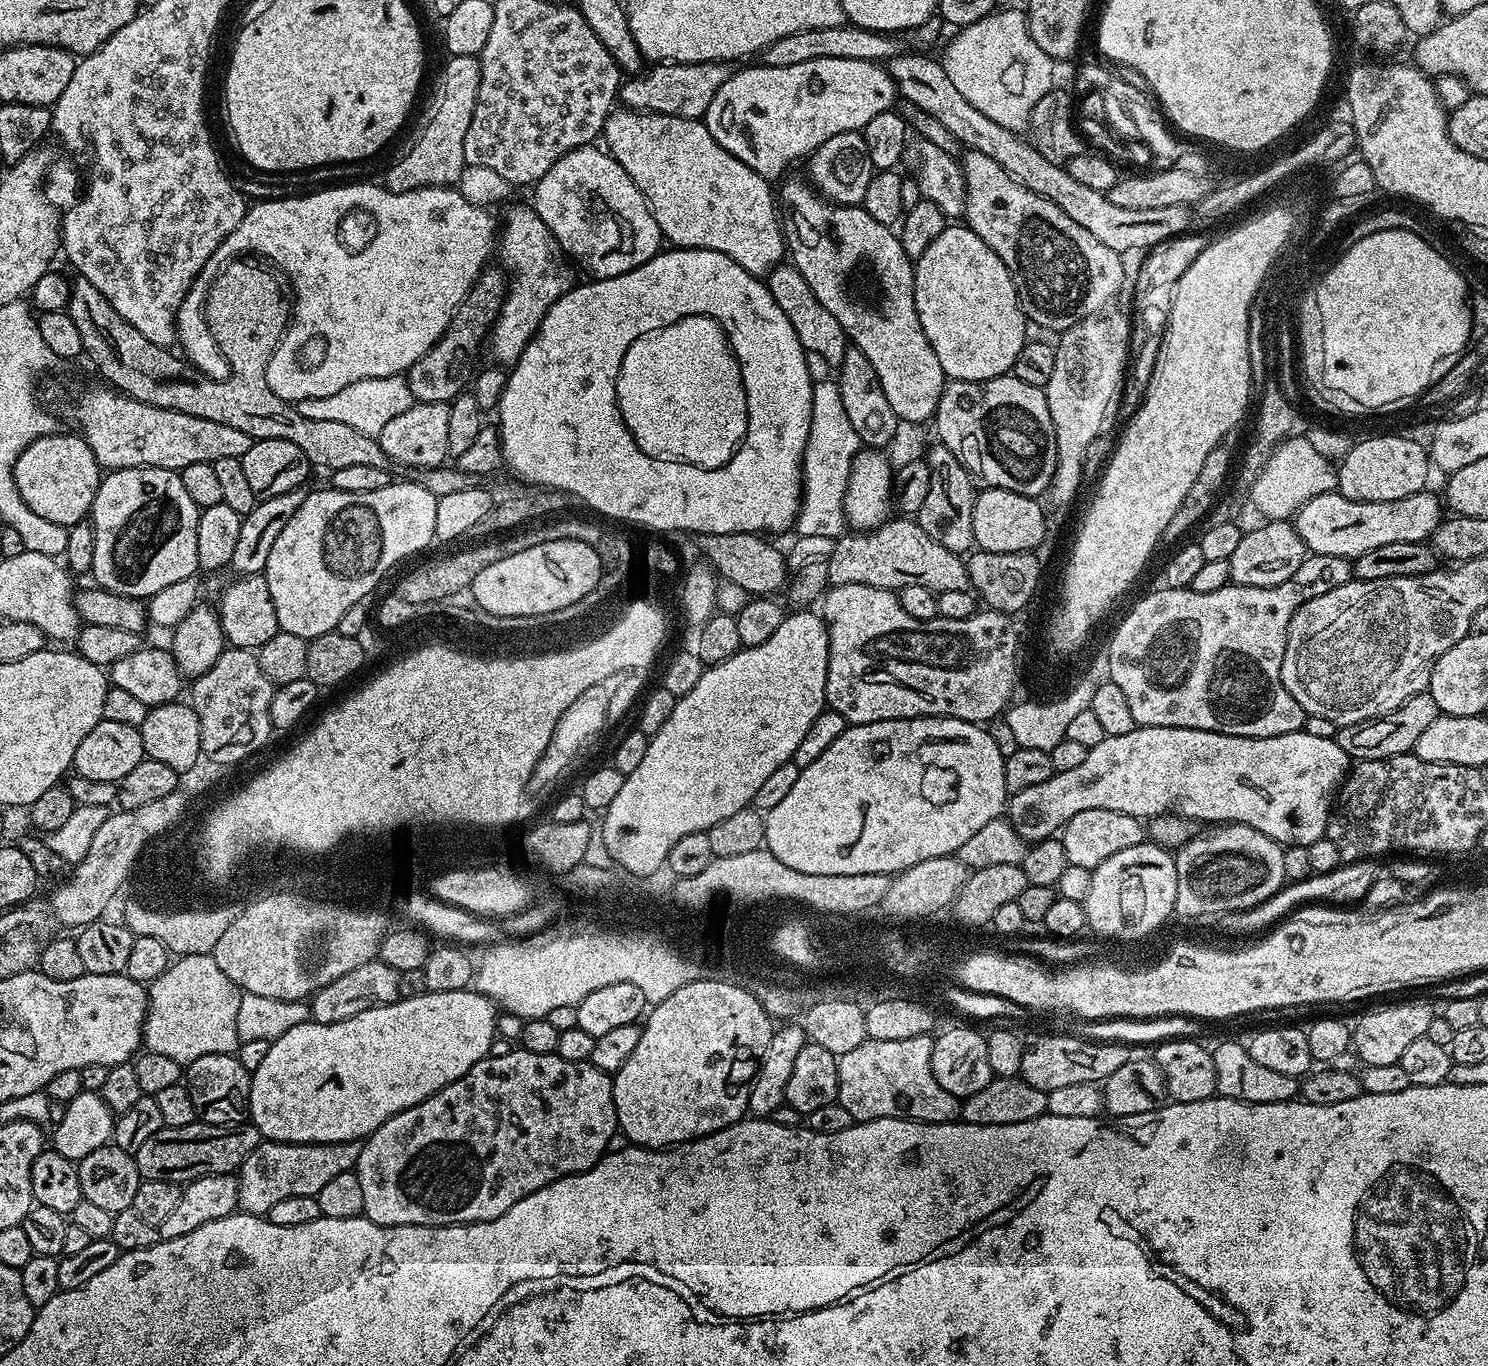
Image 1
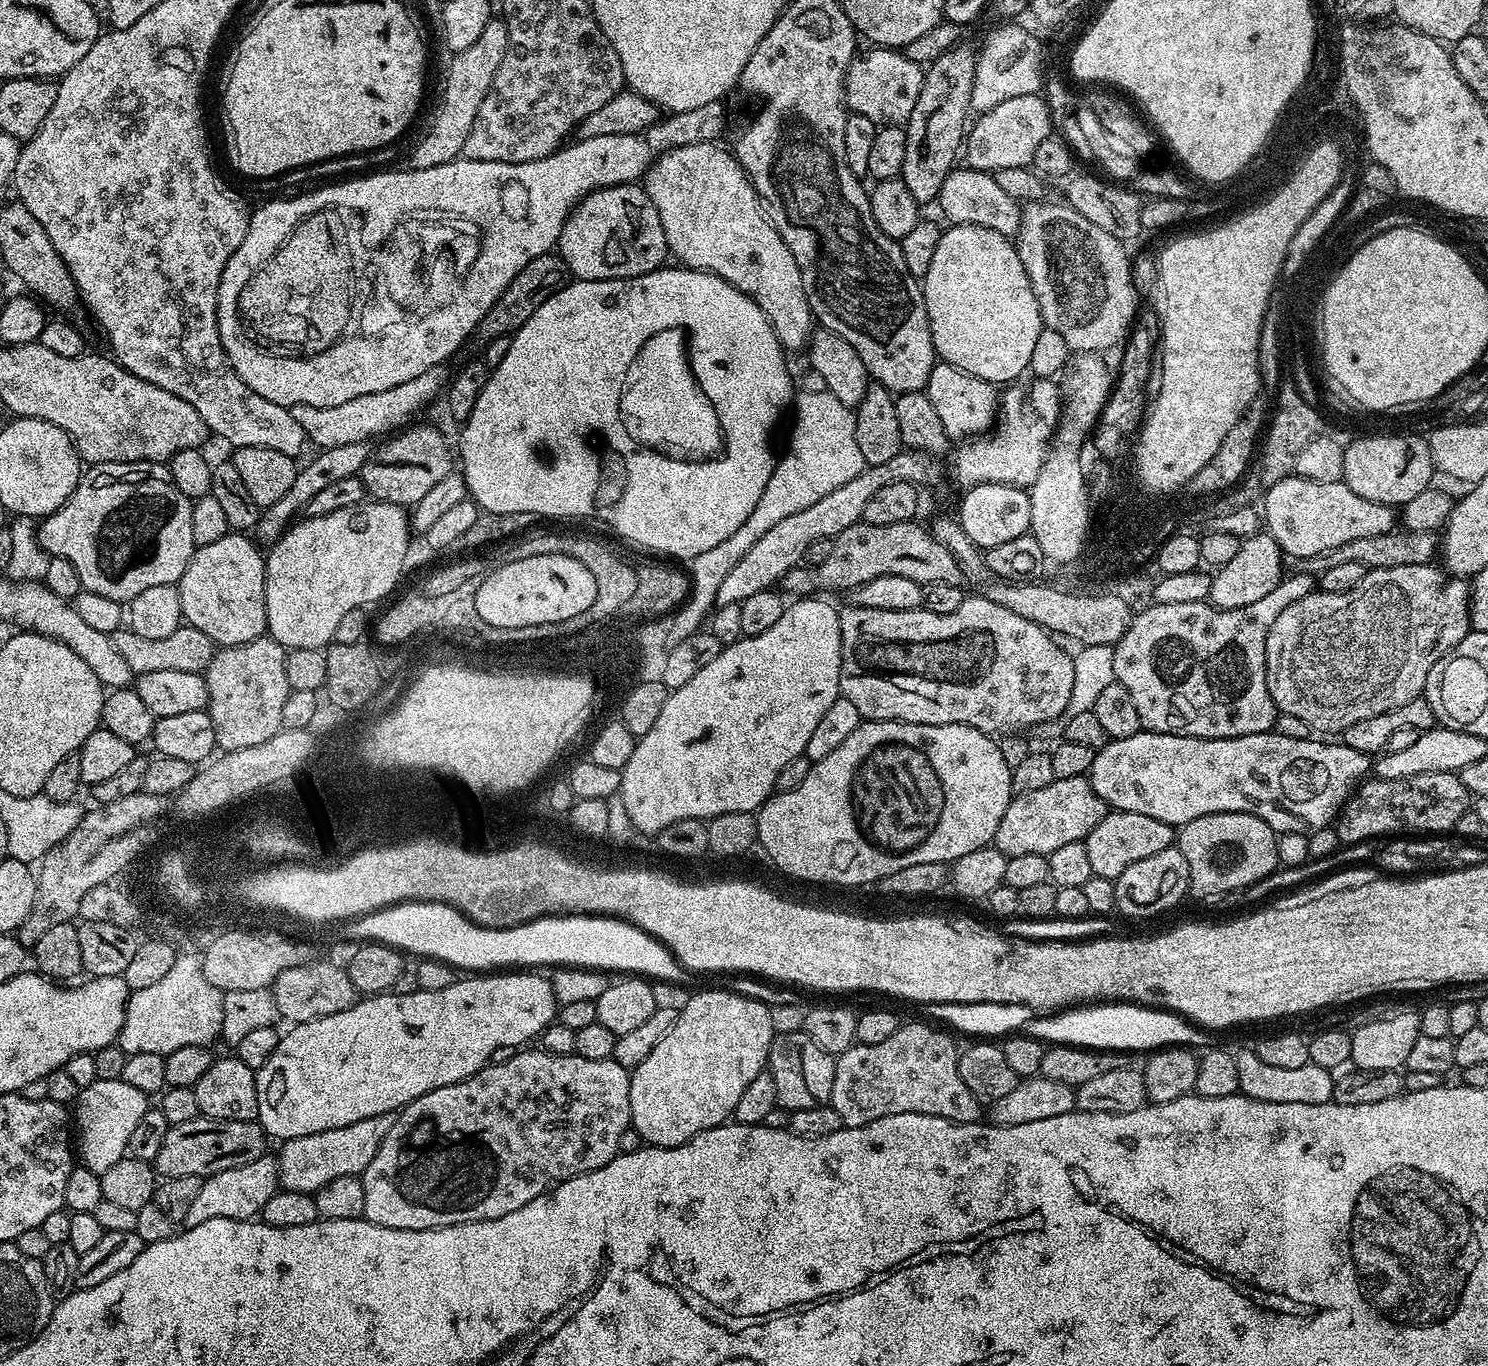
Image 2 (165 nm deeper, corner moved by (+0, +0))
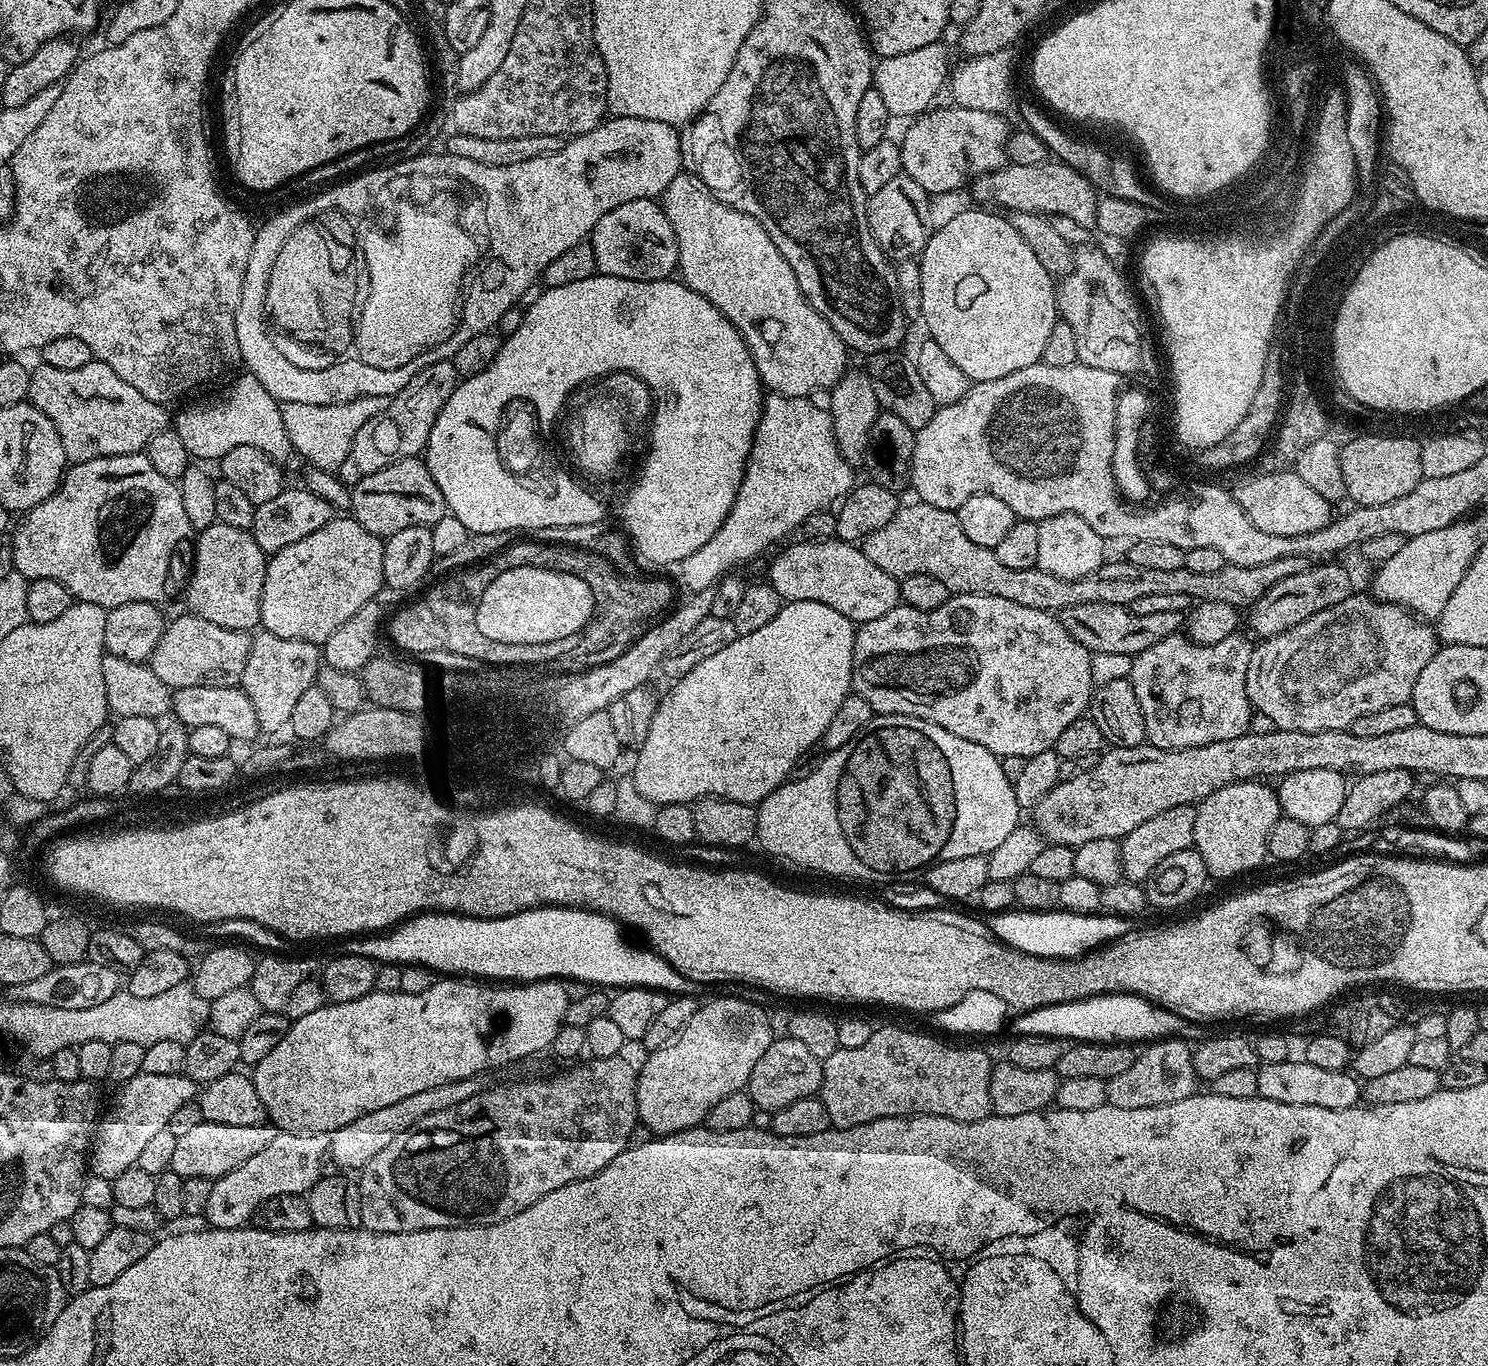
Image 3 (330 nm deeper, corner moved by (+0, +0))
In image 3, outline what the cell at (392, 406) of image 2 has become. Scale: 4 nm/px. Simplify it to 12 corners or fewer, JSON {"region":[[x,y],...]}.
{"region":[[389,397],[281,404],[297,453],[336,472]]}

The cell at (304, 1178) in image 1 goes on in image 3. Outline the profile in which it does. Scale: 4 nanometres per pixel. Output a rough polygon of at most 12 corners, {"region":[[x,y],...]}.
{"region":[[446,1082],[330,1133],[337,1169],[367,1166],[422,1118],[482,1091]]}

